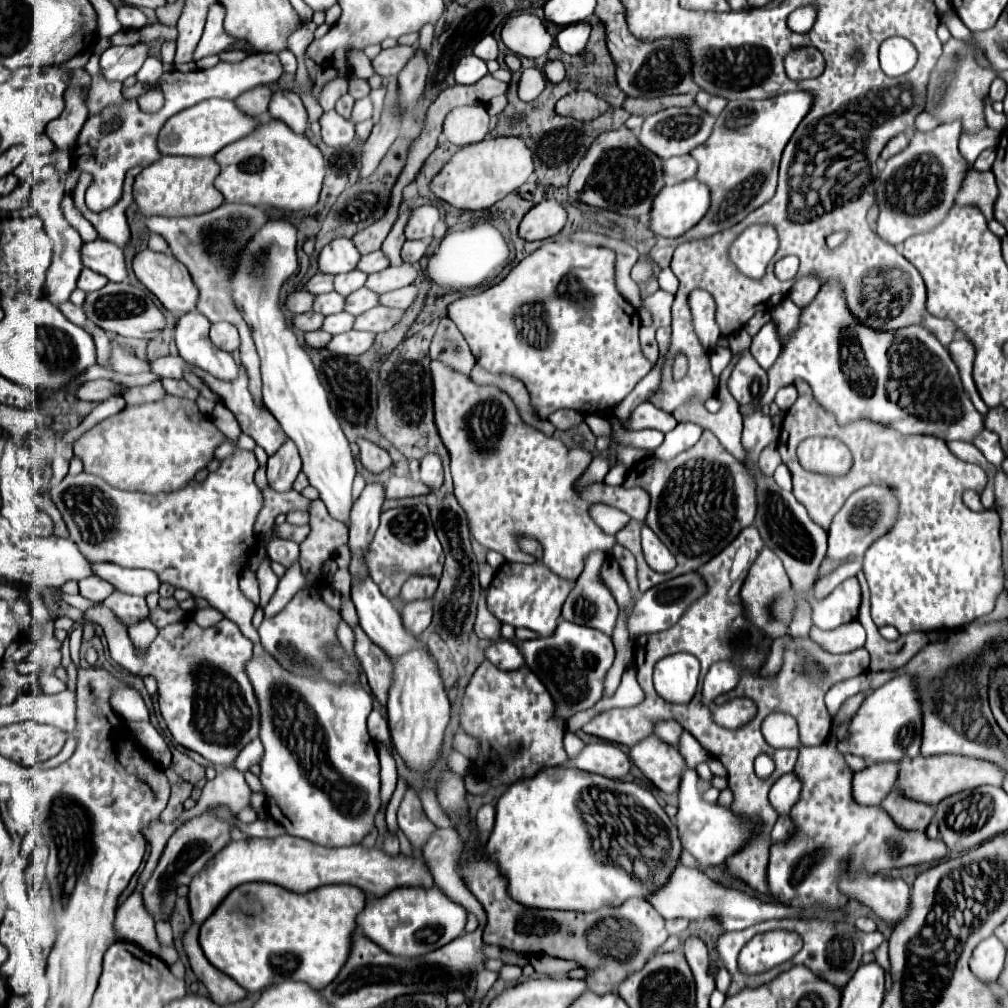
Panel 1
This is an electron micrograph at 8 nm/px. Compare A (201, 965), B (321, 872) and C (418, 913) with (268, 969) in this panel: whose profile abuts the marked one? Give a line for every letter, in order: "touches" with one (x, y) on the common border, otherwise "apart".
A: touches (214, 965)
B: touches (284, 889)
C: touches (360, 912)

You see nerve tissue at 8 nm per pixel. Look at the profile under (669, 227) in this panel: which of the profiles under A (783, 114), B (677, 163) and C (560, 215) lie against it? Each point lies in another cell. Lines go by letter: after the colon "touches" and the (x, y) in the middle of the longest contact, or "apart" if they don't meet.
A: touches (708, 206)
B: touches (684, 180)
C: apart

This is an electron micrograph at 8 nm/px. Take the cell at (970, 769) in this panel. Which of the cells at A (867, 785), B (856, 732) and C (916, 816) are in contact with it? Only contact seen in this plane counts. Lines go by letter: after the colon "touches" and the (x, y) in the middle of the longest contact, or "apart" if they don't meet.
A: touches (897, 776)
B: touches (908, 757)
C: touches (913, 800)

